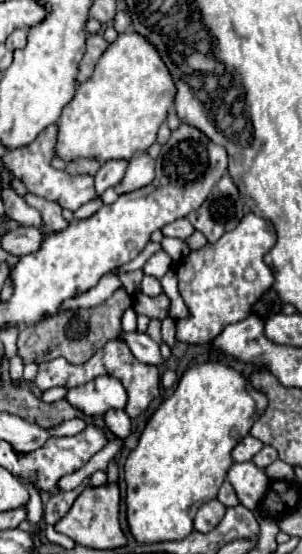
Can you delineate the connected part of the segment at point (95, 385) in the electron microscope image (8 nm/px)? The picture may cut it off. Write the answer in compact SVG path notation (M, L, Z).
M106 374L72 388L66 400L70 400L70 404L80 408L88 416L102 416L106 410L126 408L128 394L118 378Z

